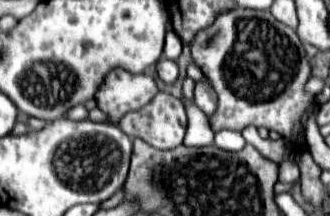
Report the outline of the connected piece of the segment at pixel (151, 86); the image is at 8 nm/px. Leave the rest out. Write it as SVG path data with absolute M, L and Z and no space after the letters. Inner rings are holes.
M115 68L107 74L95 100L97 108L101 108L113 124L117 124L121 116L143 108L157 92L157 84L149 74L127 74L125 70Z

